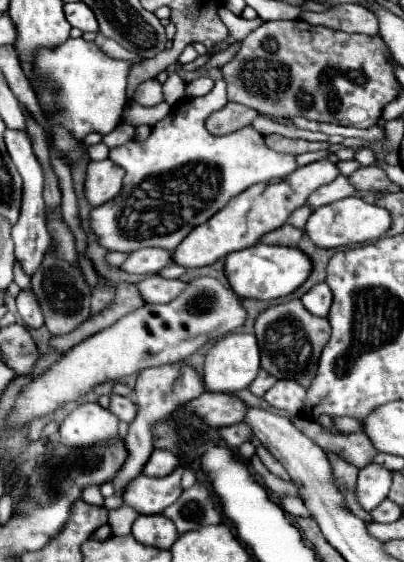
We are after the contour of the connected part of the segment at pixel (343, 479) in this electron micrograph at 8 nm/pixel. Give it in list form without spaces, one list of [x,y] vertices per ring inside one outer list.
[[[327,455],[327,457],[329,457],[329,461],[331,461],[331,465],[333,465],[333,473],[335,473],[335,477],[337,477],[337,485],[341,487],[341,491],[343,491],[345,497],[347,497],[349,509],[355,511],[361,519],[365,519],[365,521],[371,523],[371,521],[373,521],[373,519],[371,519],[371,513],[363,511],[363,507],[357,503],[357,495],[355,495],[359,469],[353,467],[353,465],[349,465],[349,463],[345,463],[345,461],[343,461],[341,457],[337,457],[337,455]]]

